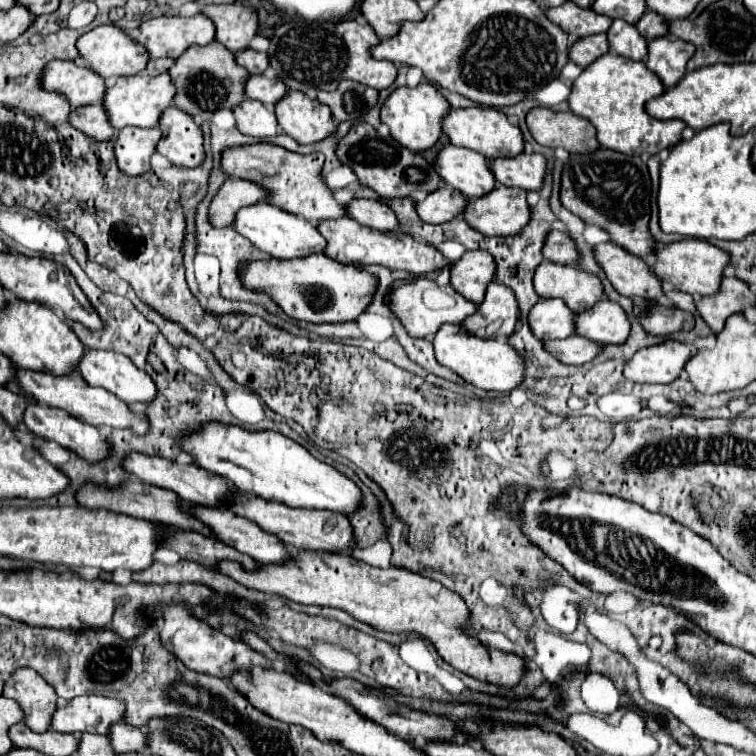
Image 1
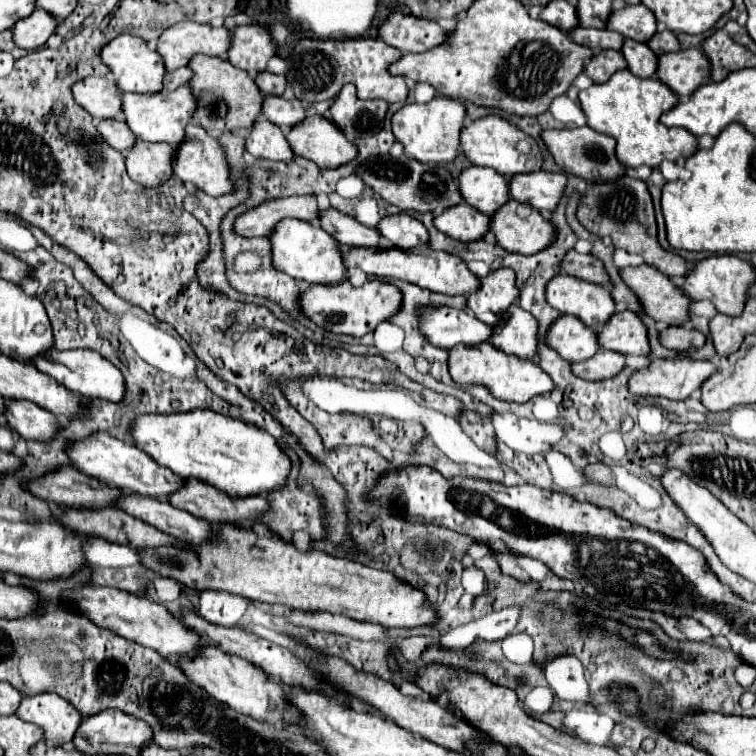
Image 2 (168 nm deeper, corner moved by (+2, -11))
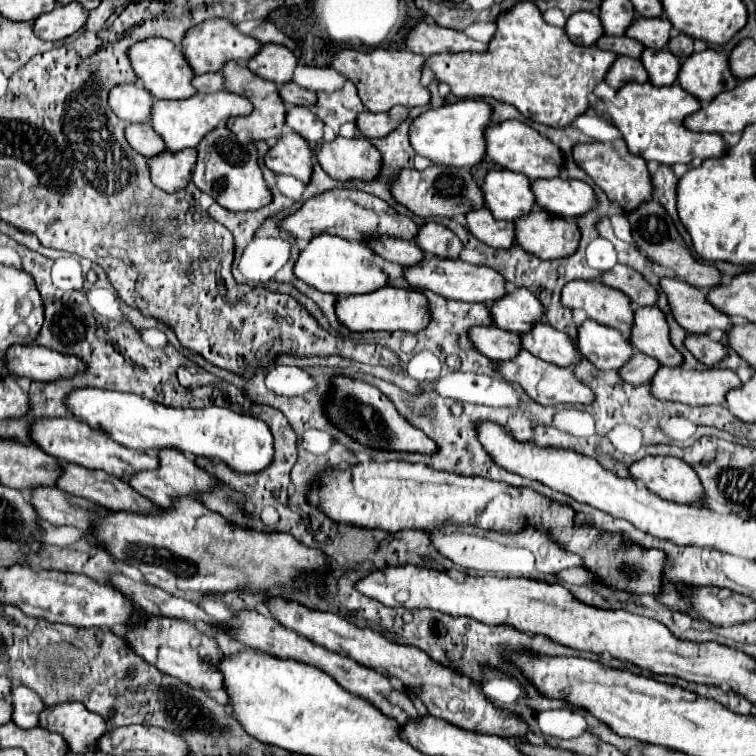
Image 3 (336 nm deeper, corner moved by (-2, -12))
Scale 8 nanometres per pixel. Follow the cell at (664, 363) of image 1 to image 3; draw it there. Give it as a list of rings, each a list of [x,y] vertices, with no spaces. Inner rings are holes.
[[[663,366],[655,380],[651,382],[651,390],[659,400],[673,400],[689,406],[711,406],[725,404],[725,396],[731,388],[739,388],[743,384],[739,376],[727,368],[709,368],[709,370],[687,370],[687,368],[671,368]]]

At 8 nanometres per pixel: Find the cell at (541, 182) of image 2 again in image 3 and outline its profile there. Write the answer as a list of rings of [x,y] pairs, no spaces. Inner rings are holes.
[[[537,180],[533,182],[533,194],[539,208],[563,218],[583,216],[597,206],[593,188],[581,180]]]

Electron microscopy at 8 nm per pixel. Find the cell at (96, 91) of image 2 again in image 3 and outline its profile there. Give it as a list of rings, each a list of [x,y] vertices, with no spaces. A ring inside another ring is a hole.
[[[121,84],[115,86],[109,94],[111,110],[125,122],[145,122],[151,118],[153,96],[145,92],[139,84]]]

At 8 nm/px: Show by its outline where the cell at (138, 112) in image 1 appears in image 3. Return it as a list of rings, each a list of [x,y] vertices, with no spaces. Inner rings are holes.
[[[215,92],[215,94],[195,94],[187,100],[157,100],[153,106],[151,124],[155,132],[159,132],[171,152],[179,152],[183,148],[195,148],[207,132],[215,130],[217,126],[227,124],[229,118],[247,116],[253,112],[253,104],[233,92]]]

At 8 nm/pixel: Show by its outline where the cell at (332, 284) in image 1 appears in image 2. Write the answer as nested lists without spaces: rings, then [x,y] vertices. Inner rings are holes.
[[[379,279],[365,281],[361,287],[351,285],[351,281],[339,283],[339,287],[323,287],[317,283],[309,285],[303,291],[303,295],[299,295],[299,309],[313,323],[331,333],[343,333],[355,337],[363,337],[365,333],[373,331],[377,323],[397,313],[399,305],[401,305],[401,291],[395,285],[383,283]]]

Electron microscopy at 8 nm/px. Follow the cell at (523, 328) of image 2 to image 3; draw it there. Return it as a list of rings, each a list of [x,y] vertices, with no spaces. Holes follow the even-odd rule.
[[[537,324],[531,332],[521,334],[521,338],[523,348],[545,362],[567,368],[583,360],[583,354],[579,352],[575,340],[549,324]]]

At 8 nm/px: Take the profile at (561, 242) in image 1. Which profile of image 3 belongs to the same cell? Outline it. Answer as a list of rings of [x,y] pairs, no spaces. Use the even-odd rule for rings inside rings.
[[[617,264],[613,270],[603,274],[603,280],[607,286],[625,292],[633,302],[637,302],[637,306],[657,304],[659,292],[651,284],[647,284],[637,270],[629,268],[629,266]]]

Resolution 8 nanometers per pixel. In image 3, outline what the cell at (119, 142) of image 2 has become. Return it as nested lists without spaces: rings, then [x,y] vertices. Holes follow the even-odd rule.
[[[141,122],[141,124],[129,124],[125,130],[125,136],[131,144],[133,150],[137,150],[139,154],[151,158],[157,156],[159,152],[165,152],[167,146],[163,144],[163,138],[151,128],[149,122]]]

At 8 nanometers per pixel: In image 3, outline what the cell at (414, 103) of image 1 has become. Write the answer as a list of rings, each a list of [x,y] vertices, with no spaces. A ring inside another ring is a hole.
[[[459,100],[437,110],[427,110],[411,124],[411,146],[419,156],[429,158],[435,164],[459,168],[477,166],[485,158],[485,130],[491,124],[491,114],[491,106],[483,100]]]

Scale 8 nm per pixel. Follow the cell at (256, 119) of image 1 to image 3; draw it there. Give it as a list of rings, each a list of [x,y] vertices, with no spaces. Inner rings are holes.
[[[289,134],[271,146],[265,156],[265,166],[275,174],[289,174],[309,184],[313,174],[313,150],[299,134]]]

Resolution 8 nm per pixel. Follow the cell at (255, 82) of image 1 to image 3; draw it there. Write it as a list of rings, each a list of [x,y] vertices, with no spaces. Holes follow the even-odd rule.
[[[293,106],[287,112],[287,126],[301,134],[309,144],[317,144],[323,138],[323,122],[303,106]]]

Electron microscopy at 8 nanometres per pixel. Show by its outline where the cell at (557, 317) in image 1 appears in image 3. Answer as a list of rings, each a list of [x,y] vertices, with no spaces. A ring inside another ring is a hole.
[[[585,320],[579,326],[577,346],[583,356],[601,370],[619,370],[637,354],[637,348],[625,334],[595,320]]]

